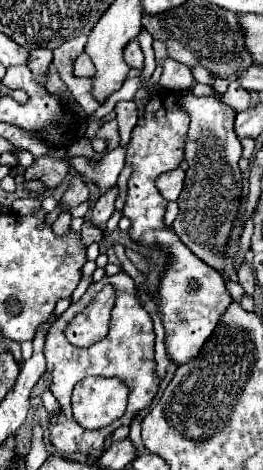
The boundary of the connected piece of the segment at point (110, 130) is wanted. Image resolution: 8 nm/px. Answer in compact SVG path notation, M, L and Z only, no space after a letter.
M116 119L105 123L99 130L97 137L107 143L107 150L113 150L119 146L120 136Z

